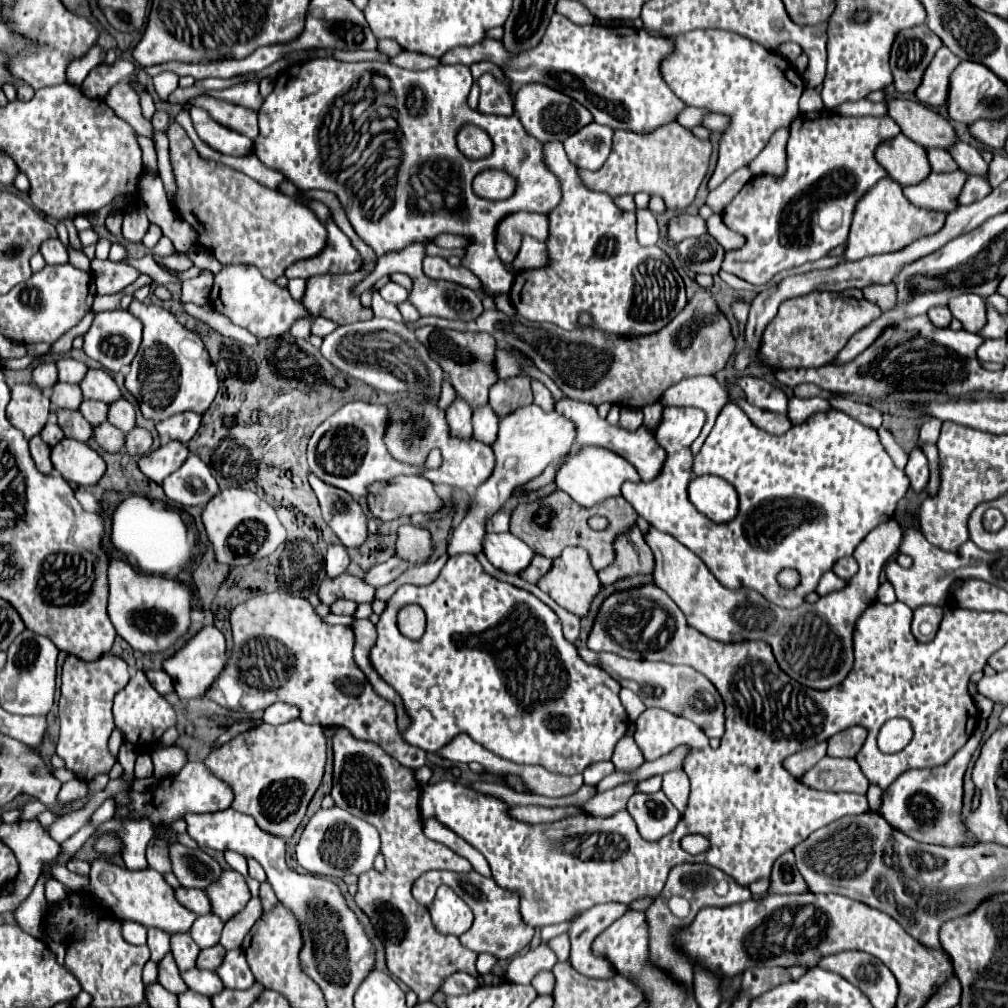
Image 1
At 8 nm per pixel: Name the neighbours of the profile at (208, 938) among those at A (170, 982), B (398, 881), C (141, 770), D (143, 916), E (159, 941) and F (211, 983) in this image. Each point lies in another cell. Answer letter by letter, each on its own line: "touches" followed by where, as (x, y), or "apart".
A: apart
B: apart
C: apart
D: touches (192, 924)
E: apart
F: apart

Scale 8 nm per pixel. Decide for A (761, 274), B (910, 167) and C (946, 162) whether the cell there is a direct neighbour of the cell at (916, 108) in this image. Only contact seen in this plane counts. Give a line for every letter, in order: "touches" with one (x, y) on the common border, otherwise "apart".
A: touches (895, 122)
B: touches (913, 140)
C: touches (938, 147)

